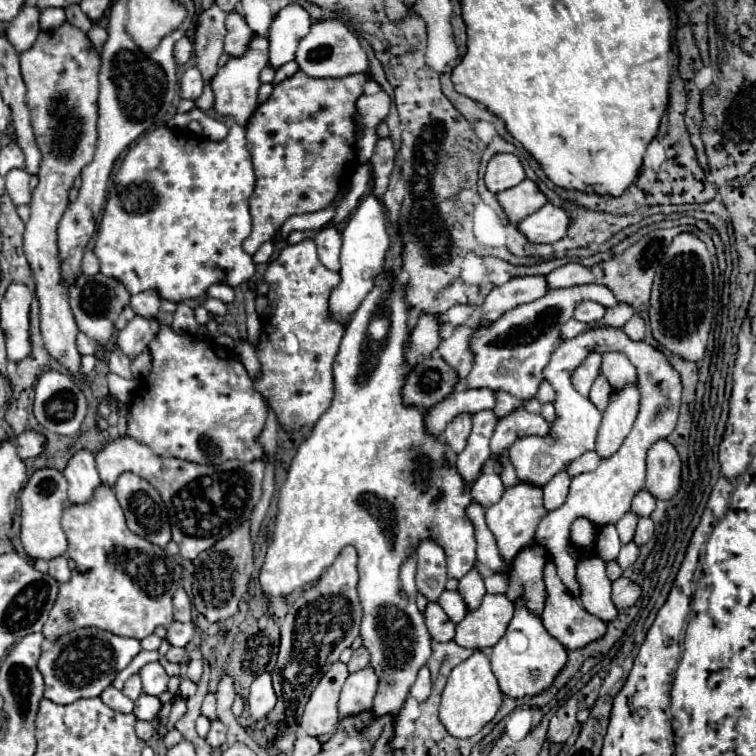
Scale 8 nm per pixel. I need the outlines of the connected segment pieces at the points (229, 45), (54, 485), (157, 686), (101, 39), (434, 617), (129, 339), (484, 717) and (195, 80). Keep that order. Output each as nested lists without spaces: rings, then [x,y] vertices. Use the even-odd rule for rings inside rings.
[[[231,11],[227,13],[227,35],[225,35],[225,51],[229,55],[243,55],[245,49],[247,49],[247,43],[253,35],[251,27],[247,25],[247,21],[237,13],[237,11]]]
[[[37,469],[21,491],[21,541],[31,559],[53,559],[67,553],[67,537],[61,529],[61,515],[71,505],[67,497],[67,479],[61,471]]]
[[[153,661],[153,663],[147,663],[145,667],[141,667],[139,675],[143,681],[143,691],[147,695],[161,695],[163,691],[167,691],[169,675],[165,673],[165,669],[161,667],[159,661]]]
[[[93,25],[93,29],[87,33],[87,37],[91,39],[91,43],[95,45],[95,49],[101,49],[103,47],[103,43],[105,43],[105,39],[107,39],[107,31],[101,27],[101,25]]]
[[[429,603],[425,609],[425,623],[431,633],[431,637],[439,643],[453,641],[455,637],[455,625],[449,621],[449,617],[443,613],[439,603]]]
[[[135,315],[125,329],[119,331],[117,335],[117,345],[123,353],[127,353],[129,357],[135,357],[137,353],[141,353],[147,343],[159,333],[161,323],[155,317],[139,317]]]
[[[477,649],[465,663],[457,665],[451,671],[441,696],[439,719],[453,737],[471,737],[495,717],[501,701],[503,695],[491,671],[491,661],[485,651]]]
[[[189,67],[183,73],[183,77],[181,77],[181,89],[179,89],[179,93],[181,93],[183,99],[197,101],[201,97],[201,93],[203,93],[203,85],[205,85],[205,81],[203,81],[199,69],[197,67]]]

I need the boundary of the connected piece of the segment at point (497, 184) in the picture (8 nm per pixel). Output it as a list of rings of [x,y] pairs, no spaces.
[[[499,153],[487,165],[485,183],[491,193],[501,193],[505,189],[511,189],[519,185],[523,179],[525,179],[525,169],[521,161],[511,153]]]

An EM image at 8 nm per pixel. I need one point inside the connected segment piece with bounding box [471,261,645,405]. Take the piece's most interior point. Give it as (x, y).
(522, 339)

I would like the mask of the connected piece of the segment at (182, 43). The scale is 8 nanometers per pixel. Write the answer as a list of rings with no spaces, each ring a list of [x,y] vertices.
[[[181,37],[177,43],[175,43],[175,59],[179,65],[191,61],[193,57],[193,43],[189,37]]]

